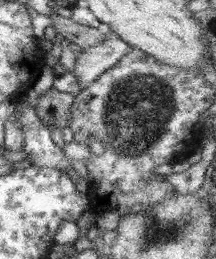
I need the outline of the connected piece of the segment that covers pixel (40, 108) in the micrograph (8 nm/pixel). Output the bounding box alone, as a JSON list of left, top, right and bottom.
[36,87,76,130]

